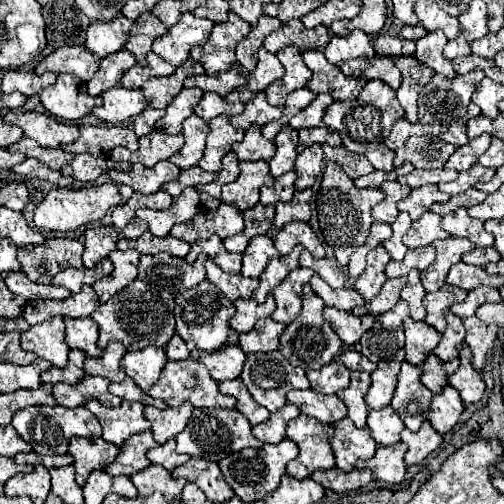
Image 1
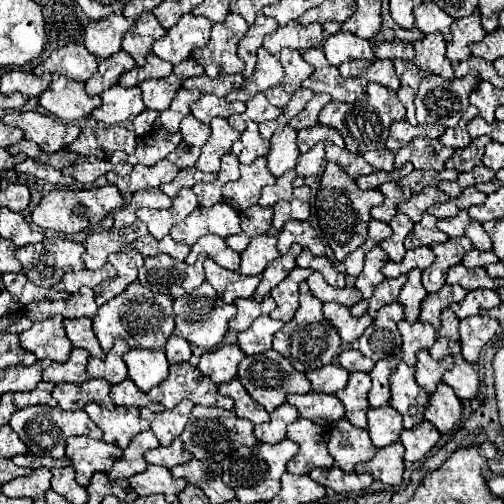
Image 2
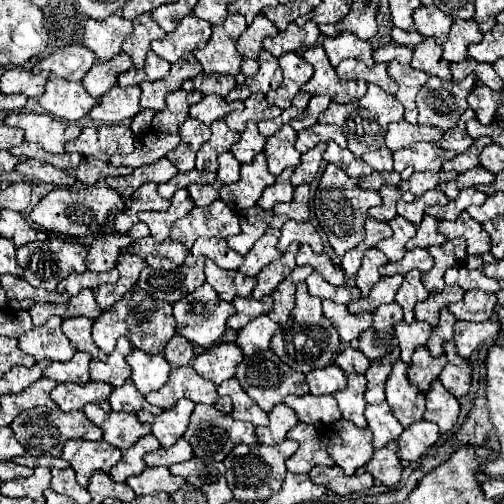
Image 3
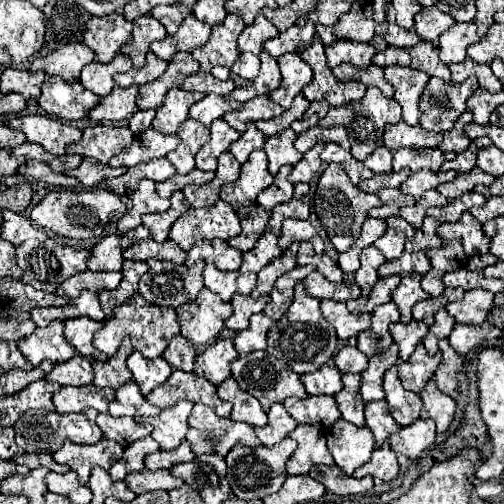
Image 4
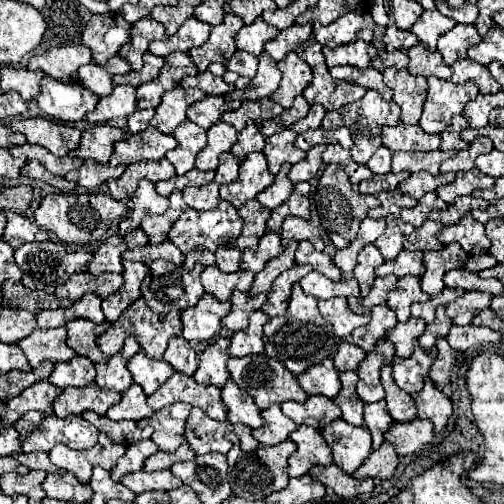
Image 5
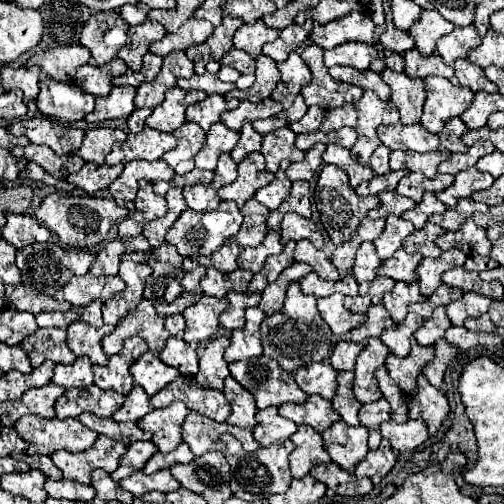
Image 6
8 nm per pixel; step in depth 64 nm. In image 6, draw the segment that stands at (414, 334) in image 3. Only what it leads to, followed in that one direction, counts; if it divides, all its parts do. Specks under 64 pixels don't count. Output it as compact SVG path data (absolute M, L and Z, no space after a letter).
M408 314L404 322L400 322L398 326L394 326L392 330L382 332L380 338L382 338L384 344L392 350L392 354L404 358L404 356L408 356L408 352L410 352L410 338L412 338L412 334L414 334L422 324L424 324L424 320L422 320L420 316Z

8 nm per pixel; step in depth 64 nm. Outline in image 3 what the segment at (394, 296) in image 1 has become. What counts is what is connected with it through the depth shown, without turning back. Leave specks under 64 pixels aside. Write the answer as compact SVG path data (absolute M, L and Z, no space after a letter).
M396 274L396 276L390 276L390 278L382 278L370 292L368 296L368 302L371 307L371 311L374 311L380 304L388 304L388 302L394 302L394 296L402 284L404 276L402 274Z

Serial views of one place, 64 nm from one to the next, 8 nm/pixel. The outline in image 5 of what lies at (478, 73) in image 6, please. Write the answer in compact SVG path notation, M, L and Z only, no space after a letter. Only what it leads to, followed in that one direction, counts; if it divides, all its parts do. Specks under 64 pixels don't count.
M458 60L450 68L452 68L454 84L464 84L466 80L474 80L478 84L480 92L484 92L484 94L500 92L500 84L496 84L496 80L492 80L492 76L488 74L488 68L482 64L476 64L472 60Z

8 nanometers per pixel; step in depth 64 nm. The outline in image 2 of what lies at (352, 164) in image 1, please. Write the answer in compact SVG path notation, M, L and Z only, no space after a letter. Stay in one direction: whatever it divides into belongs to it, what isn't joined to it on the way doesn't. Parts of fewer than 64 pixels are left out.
M324 142L326 144L326 160L332 160L336 162L350 178L358 178L362 174L370 174L374 172L374 168L362 158L362 156L356 156L352 152L348 152L346 148L338 148L338 146L332 146L330 142Z

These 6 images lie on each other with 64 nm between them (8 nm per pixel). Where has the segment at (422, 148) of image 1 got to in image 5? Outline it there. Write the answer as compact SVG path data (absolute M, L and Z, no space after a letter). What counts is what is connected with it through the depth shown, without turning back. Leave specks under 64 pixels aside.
M434 150L434 152L394 152L392 172L426 170L430 174L438 174L440 164L448 158L452 158L452 156L454 156L454 152L442 152L442 150Z

